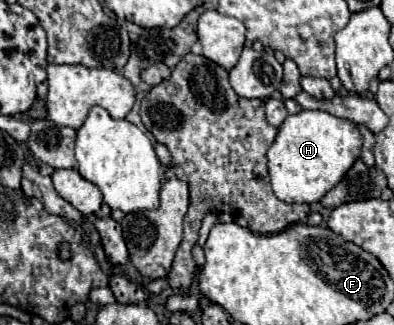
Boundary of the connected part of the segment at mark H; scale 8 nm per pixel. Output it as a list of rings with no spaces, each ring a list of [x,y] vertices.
[[[301,110],[295,116],[287,116],[279,128],[273,146],[267,152],[267,166],[273,192],[283,202],[319,202],[355,164],[361,154],[363,136],[349,120],[331,116],[321,110]]]

